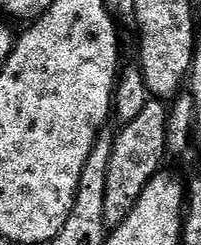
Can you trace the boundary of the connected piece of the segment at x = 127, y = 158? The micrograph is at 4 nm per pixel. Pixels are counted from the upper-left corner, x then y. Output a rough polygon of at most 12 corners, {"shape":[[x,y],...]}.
{"shape":[[166,102],[122,124],[105,185],[118,229],[169,152]]}

